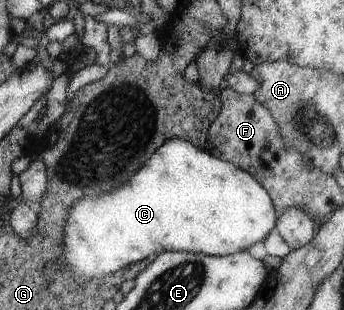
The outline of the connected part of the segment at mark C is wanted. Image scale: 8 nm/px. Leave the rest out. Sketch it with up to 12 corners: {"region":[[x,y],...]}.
{"region":[[172,138],[72,205],[60,265],[232,255],[278,214],[250,174]]}

